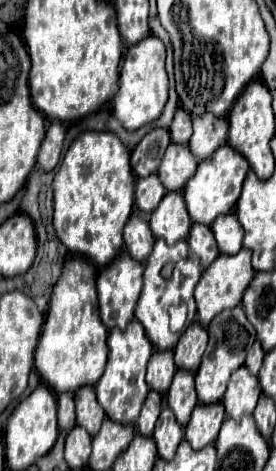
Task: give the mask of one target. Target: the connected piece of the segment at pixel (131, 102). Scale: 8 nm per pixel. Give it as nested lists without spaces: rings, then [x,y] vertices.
[[[147,36],[131,46],[123,58],[119,74],[119,90],[113,96],[113,112],[121,124],[133,132],[153,120],[157,120],[167,102],[167,72],[165,72],[165,46],[159,38]]]

